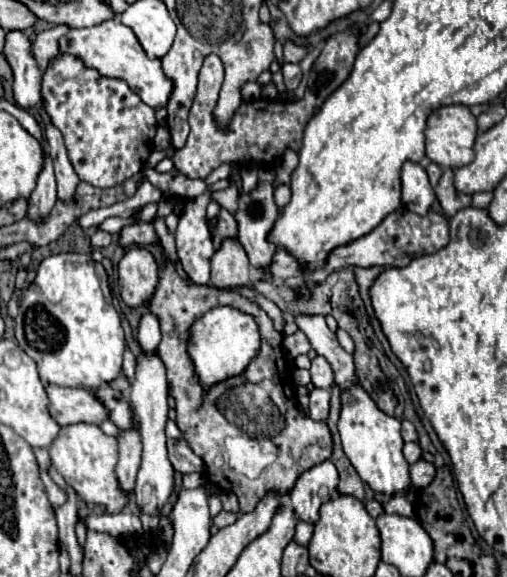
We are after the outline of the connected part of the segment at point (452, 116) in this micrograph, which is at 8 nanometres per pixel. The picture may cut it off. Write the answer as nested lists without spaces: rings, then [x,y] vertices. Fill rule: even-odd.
[[[451,104],[431,112],[425,128],[425,154],[441,168],[461,168],[473,162],[473,142],[477,136],[477,118],[467,106]]]

